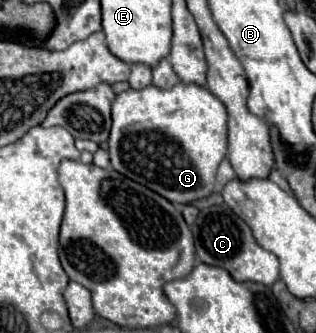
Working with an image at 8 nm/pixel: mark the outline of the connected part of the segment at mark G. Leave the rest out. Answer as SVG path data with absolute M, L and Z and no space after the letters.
M178 83L168 91L154 85L140 91L128 89L116 95L112 103L112 129L108 139L110 163L118 173L148 187L150 191L156 191L158 195L164 195L164 199L170 203L188 205L214 193L216 171L228 149L226 131L226 107L206 87Z

